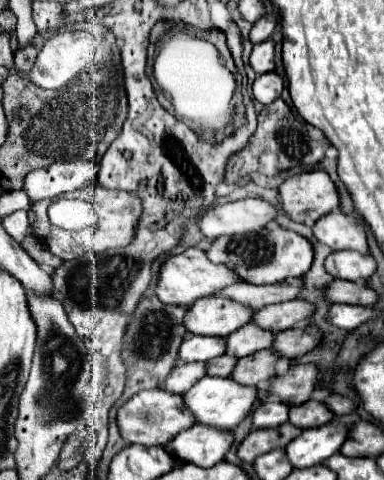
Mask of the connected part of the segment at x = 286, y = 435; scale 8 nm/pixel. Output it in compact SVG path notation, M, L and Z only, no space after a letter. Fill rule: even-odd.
M283 423L277 429L257 429L251 431L237 447L237 457L245 463L253 463L255 457L269 453L273 449L283 449L291 439L295 439L301 429L293 427L291 423Z

